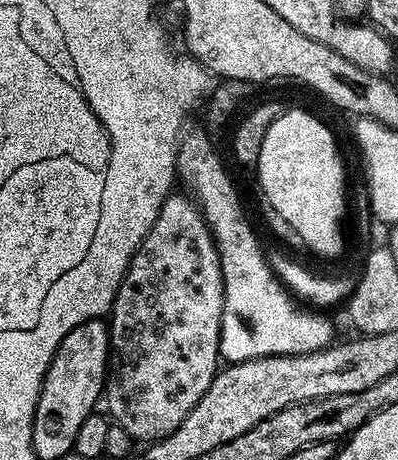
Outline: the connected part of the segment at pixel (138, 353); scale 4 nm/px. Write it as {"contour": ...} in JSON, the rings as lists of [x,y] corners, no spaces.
{"contour":[[[172,194],[164,200],[147,237],[127,267],[109,313],[111,351],[105,381],[106,411],[135,442],[164,440],[177,431],[189,410],[193,410],[205,390],[209,390],[221,364],[219,335],[223,317],[223,275],[219,251],[203,211],[190,195],[187,196]]]}

